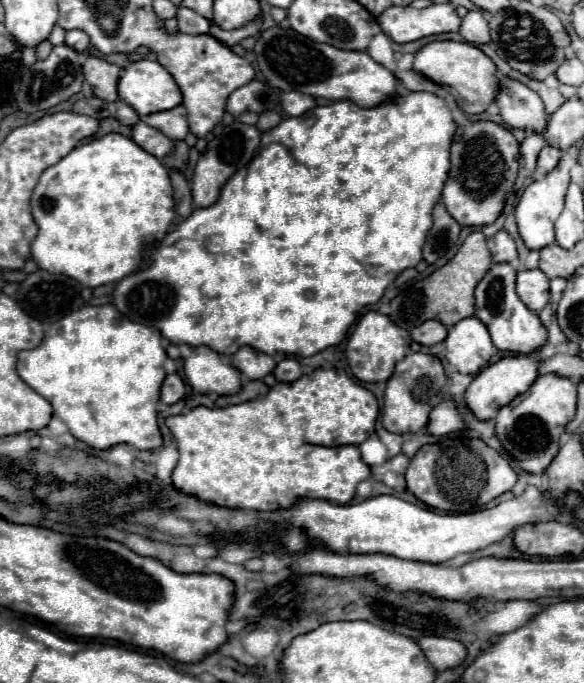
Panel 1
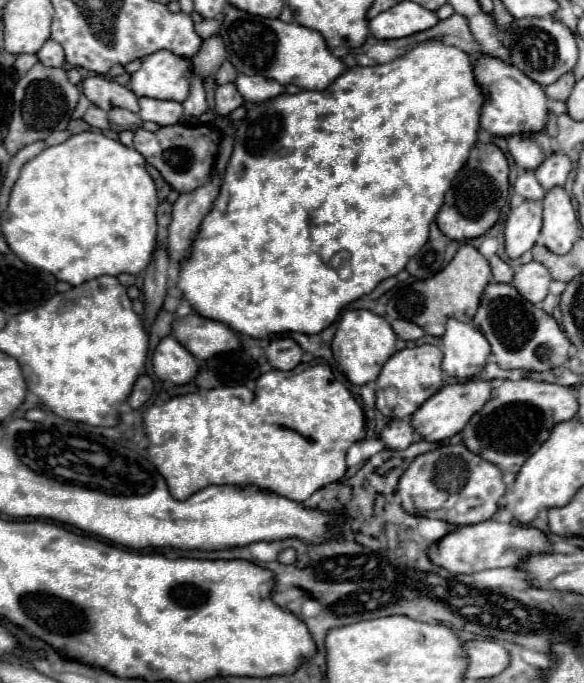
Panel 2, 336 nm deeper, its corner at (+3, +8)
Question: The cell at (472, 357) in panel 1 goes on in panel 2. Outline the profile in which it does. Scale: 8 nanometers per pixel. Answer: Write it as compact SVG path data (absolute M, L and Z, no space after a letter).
M448 318L446 334L442 336L442 370L458 380L474 378L490 358L490 344L484 334L472 322L460 322L456 318Z

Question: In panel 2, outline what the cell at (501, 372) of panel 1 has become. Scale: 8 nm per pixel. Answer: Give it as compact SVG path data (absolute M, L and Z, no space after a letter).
M466 380L466 382L456 382L444 386L436 396L426 400L414 414L412 414L412 426L418 434L422 434L424 440L430 442L440 442L446 440L458 432L462 432L464 424L480 412L480 408L488 402L488 396L492 396L492 382L490 380Z

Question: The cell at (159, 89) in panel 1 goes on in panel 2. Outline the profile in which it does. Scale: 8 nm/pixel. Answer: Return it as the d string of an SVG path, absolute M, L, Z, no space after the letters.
M158 50L142 58L142 66L132 74L128 88L138 96L184 102L188 96L188 62L168 50Z

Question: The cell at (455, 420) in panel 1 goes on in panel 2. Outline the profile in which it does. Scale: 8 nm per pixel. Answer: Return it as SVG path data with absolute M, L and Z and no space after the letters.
M390 420L380 438L390 450L404 450L414 442L414 434L416 430L412 428L410 420Z

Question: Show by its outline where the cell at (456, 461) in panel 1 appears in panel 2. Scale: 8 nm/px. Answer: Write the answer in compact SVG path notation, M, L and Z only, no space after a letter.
M464 444L438 446L432 452L420 454L400 476L398 484L398 494L406 512L428 518L442 518L458 526L490 520L498 510L504 492L506 488L502 482L502 470L474 452L468 452Z

